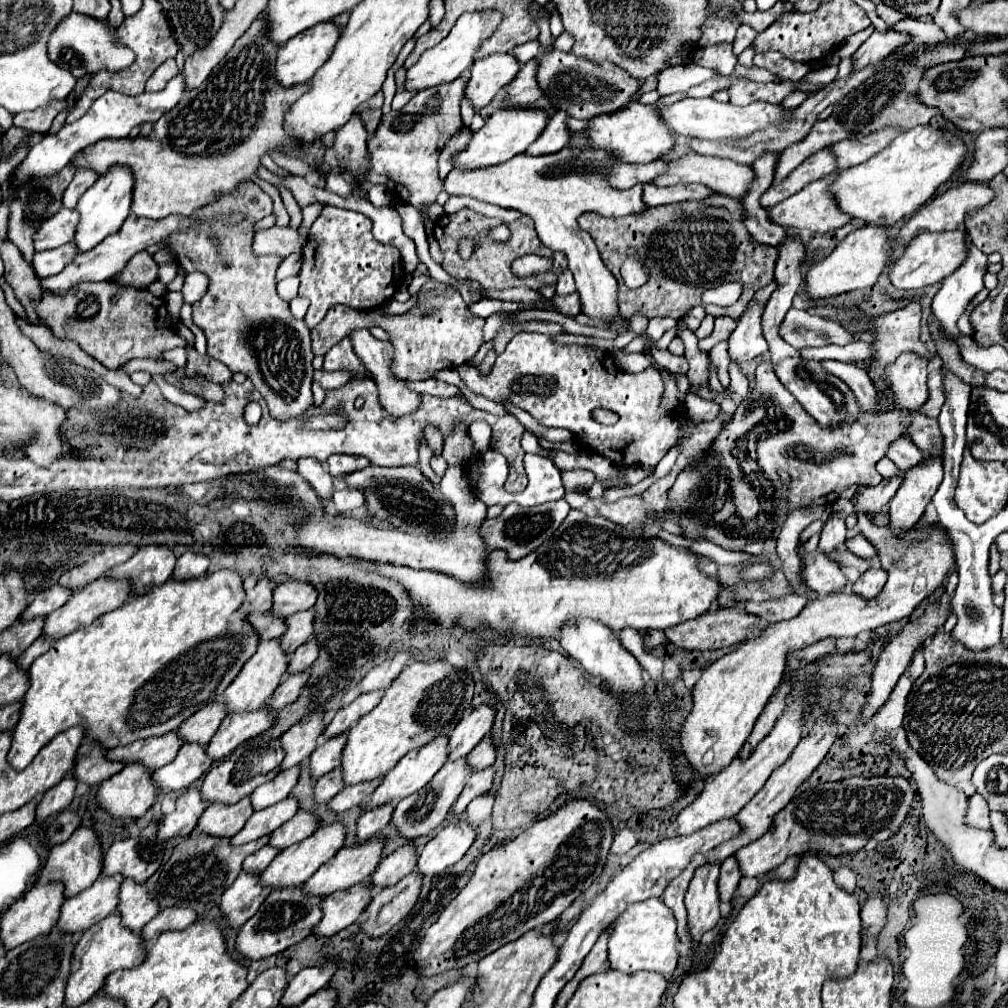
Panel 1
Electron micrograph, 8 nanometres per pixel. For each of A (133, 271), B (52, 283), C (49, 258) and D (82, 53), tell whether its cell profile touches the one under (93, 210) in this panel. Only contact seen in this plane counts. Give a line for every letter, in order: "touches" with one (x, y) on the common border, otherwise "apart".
A: apart
B: touches (106, 238)
C: touches (74, 247)
D: apart

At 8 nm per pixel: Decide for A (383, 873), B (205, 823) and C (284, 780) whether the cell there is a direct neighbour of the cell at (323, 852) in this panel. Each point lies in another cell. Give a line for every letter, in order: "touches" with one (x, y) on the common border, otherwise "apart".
A: apart
B: apart
C: apart

